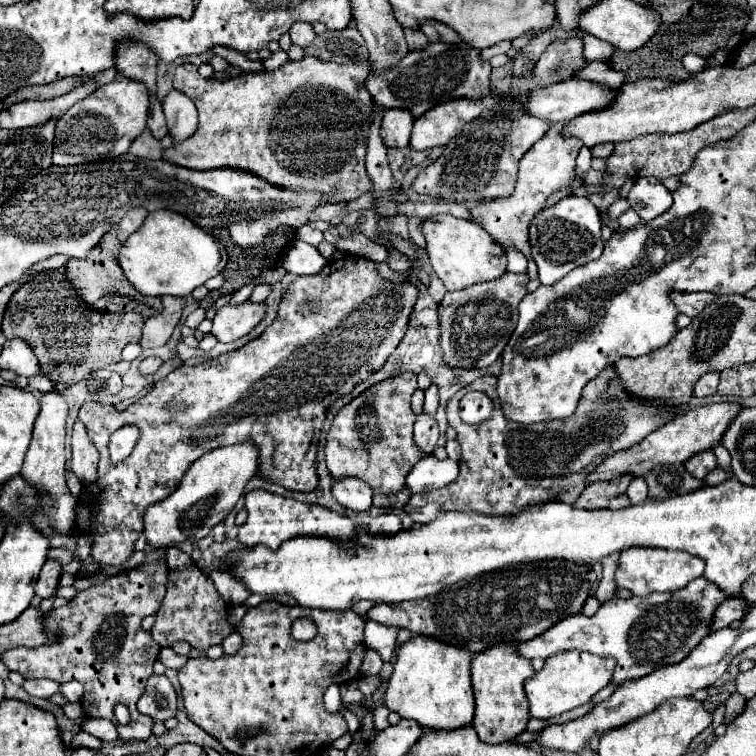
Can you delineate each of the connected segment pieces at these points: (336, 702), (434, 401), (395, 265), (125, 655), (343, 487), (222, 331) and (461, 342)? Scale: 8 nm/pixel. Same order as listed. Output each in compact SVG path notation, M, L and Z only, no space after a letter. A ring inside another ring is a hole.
M333 683L333 685L325 691L325 697L323 697L323 699L325 699L325 709L337 713L337 711L341 709L341 705L343 705L343 701L341 701L341 697L339 697L339 685Z
M431 383L431 387L425 391L425 411L435 415L437 411L437 405L439 405L439 387L435 383Z
M389 249L389 253L391 253L391 257L389 257L389 267L391 267L393 271L407 271L407 269L411 269L411 263L407 261L405 255L401 255L401 253L395 251L395 249Z
M165 559L139 565L117 575L107 577L103 583L79 591L67 605L45 613L45 629L57 641L41 645L37 649L9 649L1 655L1 661L9 671L21 673L25 679L53 679L59 683L79 681L85 687L81 705L87 717L105 717L115 723L121 739L147 739L155 721L137 711L137 701L145 691L147 679L153 675L153 663L161 647L153 637L141 629L141 621L147 615L155 615L167 585ZM123 703L131 711L129 725L119 725L113 707Z
M333 477L331 493L337 499L337 503L341 503L347 509L365 511L371 507L373 491L365 481L357 477Z
M245 301L241 305L225 305L221 307L221 311L217 311L211 333L223 343L235 341L253 331L265 319L265 313L265 303Z
M505 273L497 281L487 281L479 283L467 289L461 289L457 293L447 293L441 301L439 307L439 323L441 323L441 347L443 347L443 357L445 363L457 365L457 367L489 367L505 349L509 335L517 327L517 307L521 299L527 295L527 275L515 275L515 273Z

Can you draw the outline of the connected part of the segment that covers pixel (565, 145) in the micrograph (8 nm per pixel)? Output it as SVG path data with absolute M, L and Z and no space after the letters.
M563 123L553 125L543 139L539 139L519 161L519 173L517 173L517 183L515 191L509 197L501 199L489 199L477 203L469 215L471 221L481 225L489 235L493 235L495 243L499 243L505 251L517 249L521 251L527 259L531 259L531 245L529 245L529 225L533 217L547 207L549 197L559 191L559 189L569 189L571 181L575 179L575 159L583 143L579 139L565 139L561 135Z

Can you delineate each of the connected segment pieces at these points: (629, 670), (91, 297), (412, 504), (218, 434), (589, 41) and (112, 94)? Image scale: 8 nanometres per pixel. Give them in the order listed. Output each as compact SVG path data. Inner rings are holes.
M697 577L687 587L667 593L651 593L645 597L611 597L605 601L593 617L583 613L567 615L559 619L545 633L519 645L519 653L527 659L547 657L559 651L587 651L599 657L613 657L617 661L611 677L613 685L621 685L629 679L639 679L653 673L659 667L679 663L691 649L695 649L703 637L711 633L711 621L715 611L707 611L707 579Z
M109 229L109 233L105 233L105 239L101 239L101 243L89 253L89 259L71 259L67 263L67 271L65 277L69 279L69 283L73 285L73 289L77 291L77 295L91 305L93 311L97 313L125 313L125 311L137 311L143 317L153 317L161 313L161 299L159 297L141 297L139 301L135 299L135 287L125 279L121 265L117 261L121 243L117 241L117 229Z
M609 363L609 367L605 367L593 381L583 387L577 411L571 417L531 425L513 423L501 411L497 397L497 375L483 375L457 391L447 403L447 421L457 431L457 441L461 445L457 481L441 491L411 495L405 511L413 515L429 501L441 505L445 511L479 511L487 515L519 513L525 507L549 501L573 505L585 489L585 475L599 467L611 453L611 441L621 433L621 419L631 417L631 411L635 409L647 409L647 413L651 413L653 429L669 423L675 417L675 409L669 405L631 397L619 381L615 365ZM467 391L483 391L495 405L491 419L477 427L463 423L459 417L459 401Z
M351 255L343 261L331 261L321 273L313 277L297 277L289 285L277 319L263 331L261 337L201 365L181 365L165 379L157 381L145 397L129 405L125 411L105 403L85 403L79 409L79 419L85 423L87 435L99 451L95 481L99 493L91 509L93 521L85 527L77 525L77 529L93 541L93 563L105 567L123 565L133 553L137 537L143 533L145 509L169 497L181 483L181 477L189 465L203 453L221 445L233 445L251 439L259 447L259 475L287 489L313 491L317 487L317 469L315 451L311 449L317 443L315 439L321 431L325 411L335 399L353 391L353 387L367 377L365 373L377 371L381 363L385 363L385 359L395 351L397 343L405 335L409 313L415 301L417 289L411 285L411 281L391 283L383 279L375 273L375 263L365 257ZM123 425L137 425L141 435L133 453L125 461L111 465L107 445L111 435Z
M583 35L583 45L585 45L585 59L589 61L607 61L613 53L613 45L599 41L593 35Z
M119 79L99 87L87 99L77 101L57 123L53 165L83 165L119 157L129 151L129 145L147 125L149 91L133 79Z

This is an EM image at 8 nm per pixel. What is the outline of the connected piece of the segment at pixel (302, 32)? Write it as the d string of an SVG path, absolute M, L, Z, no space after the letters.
M293 23L289 35L291 35L291 41L295 45L303 47L303 49L307 49L315 41L315 37L317 37L315 31L313 31L313 27L309 23Z

